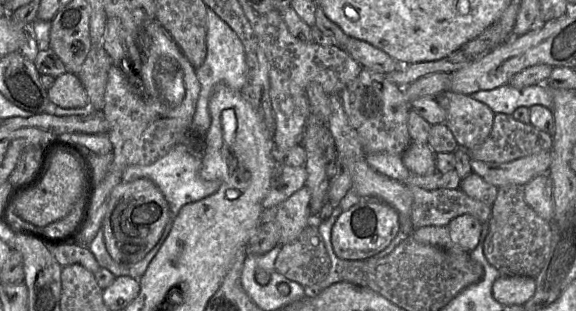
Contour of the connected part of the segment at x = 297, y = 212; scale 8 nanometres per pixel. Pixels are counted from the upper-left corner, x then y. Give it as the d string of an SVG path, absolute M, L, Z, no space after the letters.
M305 185L280 204L263 209L261 223L276 221L280 225L278 245L295 241L311 222L311 194Z

